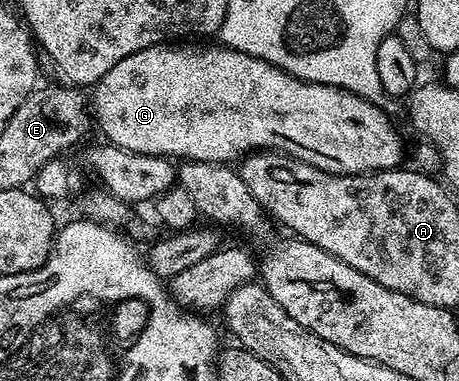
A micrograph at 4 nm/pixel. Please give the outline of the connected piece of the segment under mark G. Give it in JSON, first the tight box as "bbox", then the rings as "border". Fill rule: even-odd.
{"bbox":[89,43,404,173],"border":[[[164,43],[137,51],[133,55],[129,55],[129,59],[121,59],[121,63],[117,63],[117,67],[113,67],[113,71],[109,71],[95,84],[89,97],[94,124],[97,129],[99,125],[100,131],[107,136],[104,138],[110,144],[134,153],[144,153],[168,159],[182,159],[183,161],[204,161],[218,165],[238,162],[244,155],[256,151],[285,153],[287,156],[295,157],[313,167],[324,169],[327,173],[375,173],[378,169],[397,169],[404,164],[403,141],[399,138],[394,123],[387,118],[386,111],[379,109],[383,107],[380,107],[376,102],[367,101],[364,97],[358,97],[355,93],[338,89],[332,85],[303,81],[300,77],[294,77],[284,69],[270,65],[267,61],[257,59],[253,55],[245,55],[236,49],[228,49],[222,44],[207,44],[211,43]]]}

